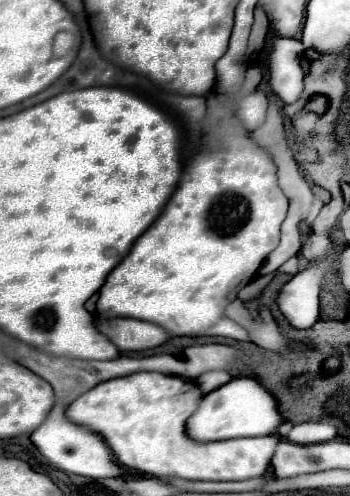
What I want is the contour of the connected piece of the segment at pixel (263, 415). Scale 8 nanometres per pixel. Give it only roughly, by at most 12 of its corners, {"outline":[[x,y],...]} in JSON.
{"outline":[[254,378],[204,396],[196,440],[268,436],[284,424]]}

